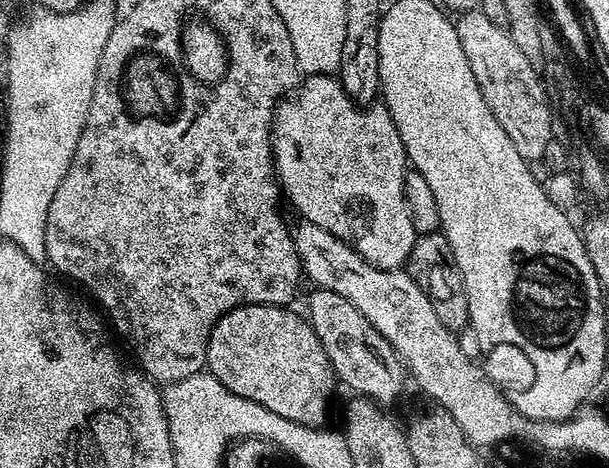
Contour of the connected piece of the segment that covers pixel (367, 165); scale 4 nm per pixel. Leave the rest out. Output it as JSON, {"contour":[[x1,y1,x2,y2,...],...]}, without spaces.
{"contour":[[336,75,331,76,305,76,300,81,299,87,292,94,285,97,277,105,277,111,273,117,273,167,280,191,293,203,293,208,298,212,301,220,310,220,315,226,323,226,327,234,335,234,347,246,351,246,371,266,376,268,400,269,406,263,411,254,411,246,415,246,418,235,415,226,411,226,411,210,407,210,407,198,405,197,405,173,407,171,407,157,403,138,399,138,399,130,395,130,395,122,391,114,386,110,384,103,360,105,355,103,343,90,340,79]]}

